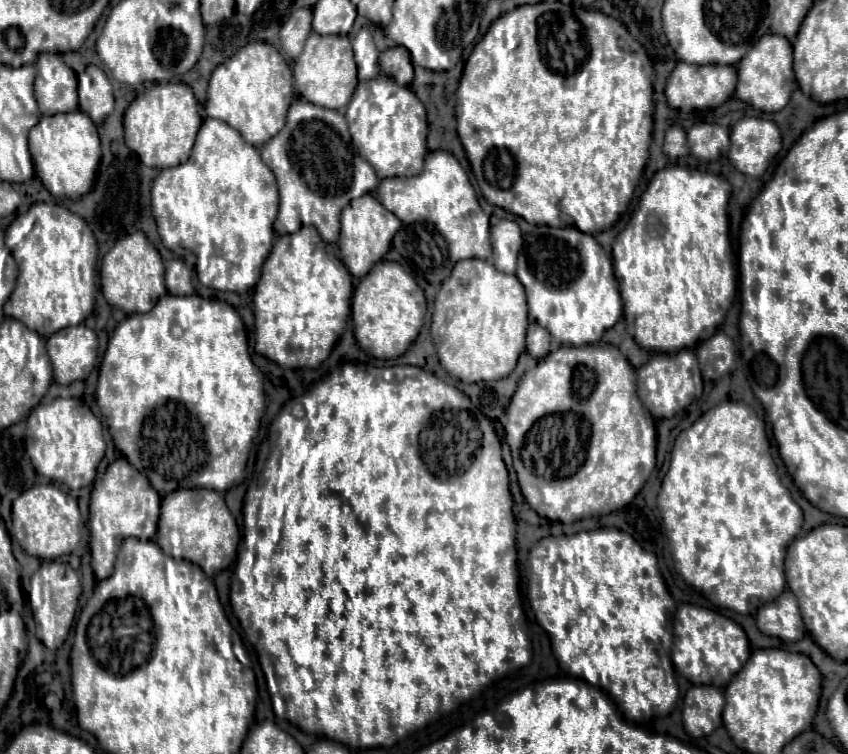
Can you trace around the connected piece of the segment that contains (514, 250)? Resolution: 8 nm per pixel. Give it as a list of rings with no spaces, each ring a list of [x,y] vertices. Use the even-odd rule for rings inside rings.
[[[502,219],[498,225],[490,231],[492,241],[492,263],[502,273],[514,273],[516,271],[516,257],[522,249],[522,233],[516,221]]]

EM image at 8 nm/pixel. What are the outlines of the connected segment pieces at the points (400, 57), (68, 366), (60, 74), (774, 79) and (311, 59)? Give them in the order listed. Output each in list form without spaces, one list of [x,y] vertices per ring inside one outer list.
[[[392,47],[384,53],[380,53],[380,67],[388,77],[394,77],[398,85],[410,85],[414,71],[412,71],[412,61],[410,53],[406,47]]]
[[[74,325],[50,335],[46,349],[52,359],[54,381],[60,385],[70,385],[86,379],[94,369],[98,339],[96,333],[86,325]]]
[[[42,53],[36,61],[34,95],[42,115],[78,109],[76,73],[58,53]]]
[[[768,33],[754,47],[746,53],[746,57],[738,63],[738,85],[736,85],[736,97],[742,99],[744,103],[752,105],[754,109],[774,113],[780,111],[792,91],[794,91],[794,71],[792,71],[792,45],[788,43],[786,37]]]
[[[312,33],[306,41],[302,55],[294,61],[292,73],[294,73],[294,87],[298,95],[308,103],[326,109],[344,109],[350,103],[350,97],[358,85],[352,45],[346,37],[340,35]]]

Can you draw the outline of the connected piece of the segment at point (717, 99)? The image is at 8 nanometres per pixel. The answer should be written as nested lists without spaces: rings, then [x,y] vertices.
[[[680,61],[668,77],[666,99],[672,109],[680,111],[714,109],[728,101],[728,97],[734,93],[734,83],[736,83],[736,69],[732,65],[690,65]]]

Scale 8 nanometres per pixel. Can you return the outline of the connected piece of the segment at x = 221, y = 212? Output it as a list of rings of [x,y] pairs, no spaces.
[[[204,119],[200,131],[198,131],[198,139],[194,143],[194,149],[192,149],[192,155],[190,159],[184,163],[184,165],[178,165],[178,167],[172,167],[172,169],[162,169],[158,173],[158,177],[154,179],[154,185],[152,185],[152,215],[156,219],[156,225],[158,225],[158,235],[164,243],[164,247],[168,249],[188,249],[196,255],[196,273],[198,273],[198,279],[202,285],[206,287],[212,287],[212,289],[218,289],[218,291],[234,291],[234,293],[240,293],[244,295],[246,291],[254,289],[254,283],[258,283],[258,275],[262,273],[262,263],[266,261],[266,255],[270,253],[270,247],[272,247],[272,241],[274,241],[274,219],[276,219],[276,211],[278,211],[278,187],[276,187],[276,179],[274,179],[274,173],[270,171],[270,167],[266,167],[266,163],[262,163],[262,157],[258,153],[256,147],[244,143],[242,135],[232,129],[228,123],[220,121],[220,119]]]

